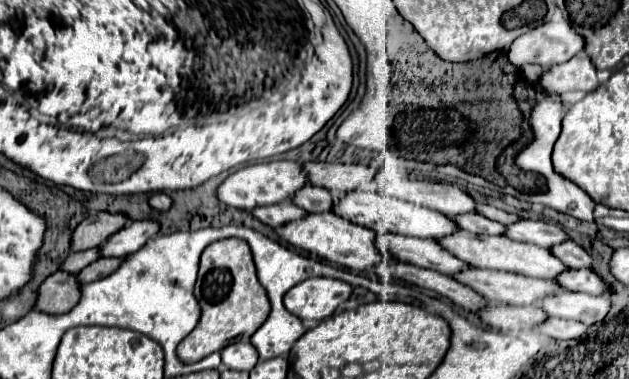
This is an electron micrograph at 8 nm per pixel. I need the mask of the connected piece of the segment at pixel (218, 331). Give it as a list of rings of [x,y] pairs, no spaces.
[[[243,239],[215,241],[203,251],[195,297],[201,305],[201,319],[177,347],[177,357],[181,363],[197,363],[207,355],[221,351],[239,335],[251,337],[265,323],[271,311],[267,293],[257,281],[249,245]]]

